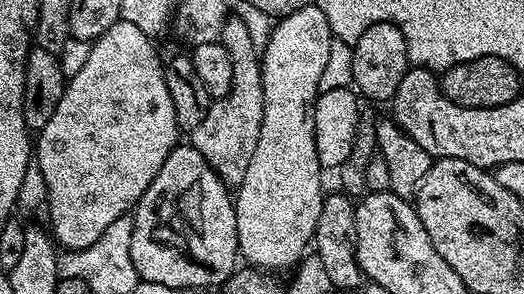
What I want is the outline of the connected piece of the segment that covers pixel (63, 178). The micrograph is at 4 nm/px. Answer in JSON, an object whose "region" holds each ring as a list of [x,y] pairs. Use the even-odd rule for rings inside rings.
{"region":[[[123,18],[118,19],[115,25],[111,25],[111,29],[107,29],[107,33],[103,33],[97,39],[92,40],[93,48],[91,54],[87,57],[87,62],[83,64],[83,69],[80,73],[75,73],[75,77],[67,80],[65,92],[59,100],[59,106],[55,108],[55,114],[51,117],[51,121],[47,121],[47,125],[43,125],[43,129],[36,132],[35,167],[36,170],[37,167],[41,170],[41,179],[45,182],[47,212],[49,211],[49,219],[53,222],[51,235],[61,247],[62,245],[65,246],[63,248],[69,251],[87,250],[99,237],[104,235],[104,231],[113,221],[130,214],[143,197],[143,193],[147,193],[151,181],[155,181],[159,169],[163,169],[163,161],[167,161],[167,157],[173,151],[173,148],[178,146],[179,128],[175,117],[175,105],[171,105],[171,93],[167,93],[165,63],[163,59],[157,56],[157,47],[153,43],[156,42],[147,33],[143,33],[143,29],[139,29],[139,25],[131,25],[131,21]]]}

